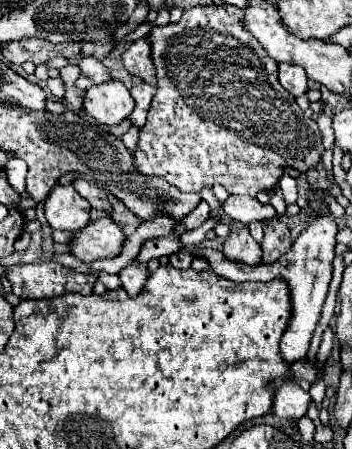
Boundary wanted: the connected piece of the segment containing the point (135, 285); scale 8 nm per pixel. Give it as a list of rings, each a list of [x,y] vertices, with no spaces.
[[[130,264],[120,272],[120,282],[122,282],[122,288],[128,292],[128,296],[138,296],[144,282],[148,280],[148,276],[150,276],[150,272],[144,266]]]

